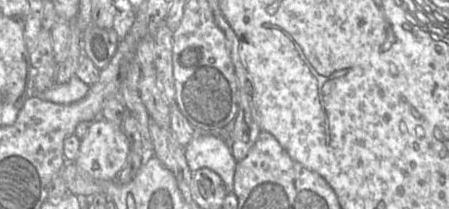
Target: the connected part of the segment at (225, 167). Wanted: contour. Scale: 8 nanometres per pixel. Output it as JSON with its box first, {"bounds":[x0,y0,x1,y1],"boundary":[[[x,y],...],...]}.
{"bounds":[185,135,237,192],"boundary":[[[206,135],[193,138],[185,146],[185,157],[192,172],[209,168],[220,176],[225,191],[233,192],[237,161],[221,137]]]}

